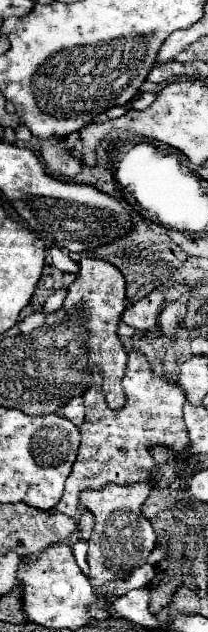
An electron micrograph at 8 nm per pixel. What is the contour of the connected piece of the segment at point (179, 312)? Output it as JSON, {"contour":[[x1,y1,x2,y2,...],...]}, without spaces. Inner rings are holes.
{"contour":[[169,301,165,303,161,317,159,317,159,325,165,325,165,335,173,335,177,329,173,329,173,325,181,319,185,319,187,315,187,305,185,301]]}

